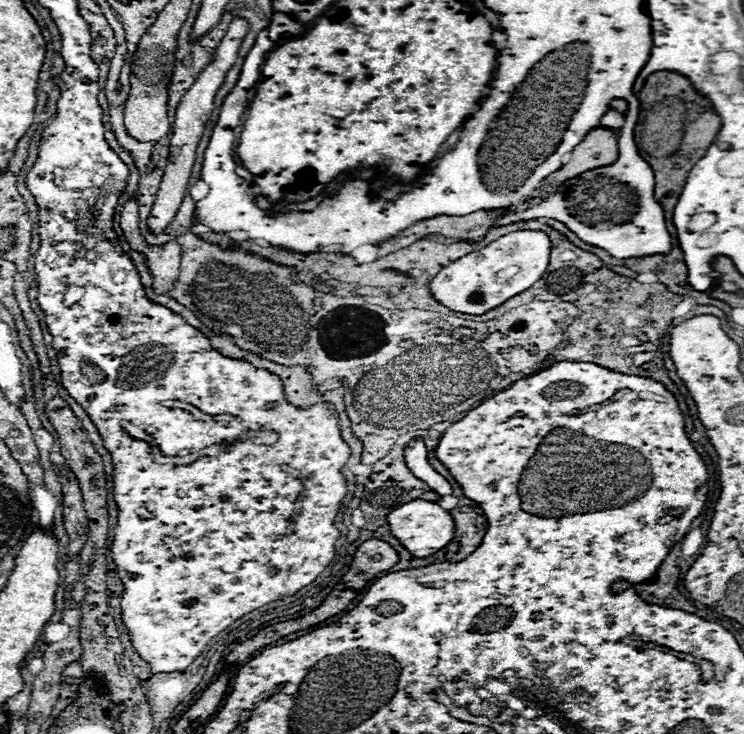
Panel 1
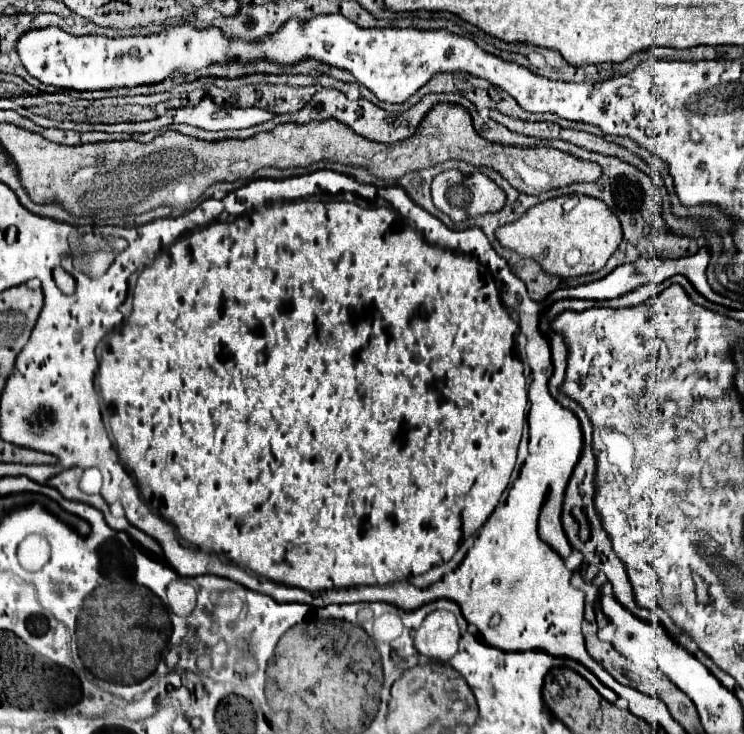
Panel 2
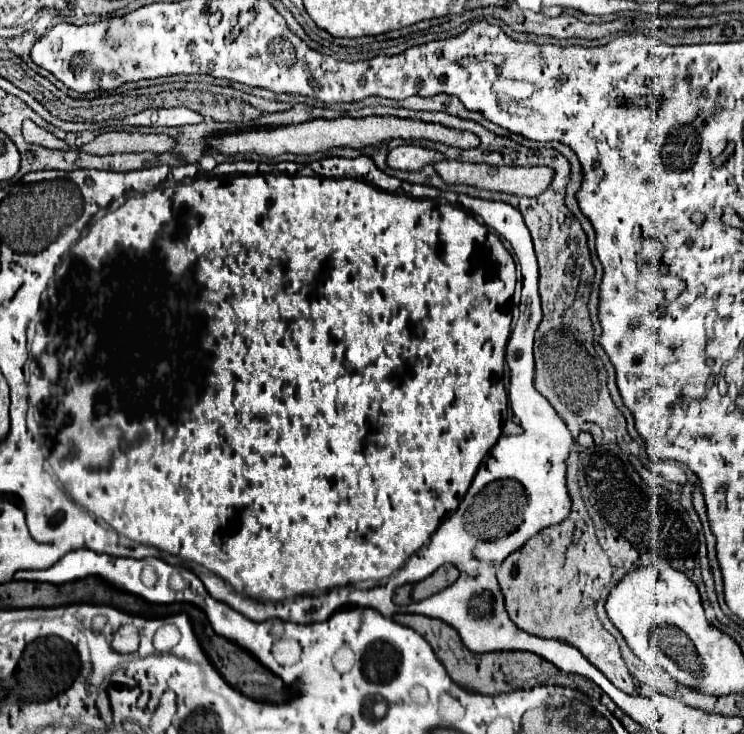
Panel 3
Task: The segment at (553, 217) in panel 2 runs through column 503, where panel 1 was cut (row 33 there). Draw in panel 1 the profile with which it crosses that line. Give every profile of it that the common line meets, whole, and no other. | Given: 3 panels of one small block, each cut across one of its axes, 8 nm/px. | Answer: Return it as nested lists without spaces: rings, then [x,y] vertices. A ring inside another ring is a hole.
[[[234,18],[234,22],[230,24],[226,36],[222,38],[220,46],[216,48],[214,60],[204,68],[204,72],[200,74],[196,84],[184,94],[184,98],[178,104],[174,126],[172,126],[172,138],[170,138],[168,166],[164,170],[164,178],[160,182],[160,190],[156,194],[152,212],[148,216],[148,228],[154,234],[164,232],[164,228],[172,222],[172,218],[176,216],[176,212],[178,212],[178,208],[182,204],[182,198],[184,198],[186,188],[188,188],[188,178],[190,178],[190,172],[192,172],[192,166],[194,166],[194,156],[196,156],[196,148],[198,148],[200,136],[202,136],[202,132],[204,132],[204,128],[206,128],[206,124],[208,124],[208,120],[212,116],[212,110],[214,110],[214,96],[216,96],[218,88],[222,86],[222,82],[226,78],[226,72],[234,64],[238,48],[242,44],[242,38],[246,36],[246,32],[248,32],[248,22],[242,20],[242,18]]]

